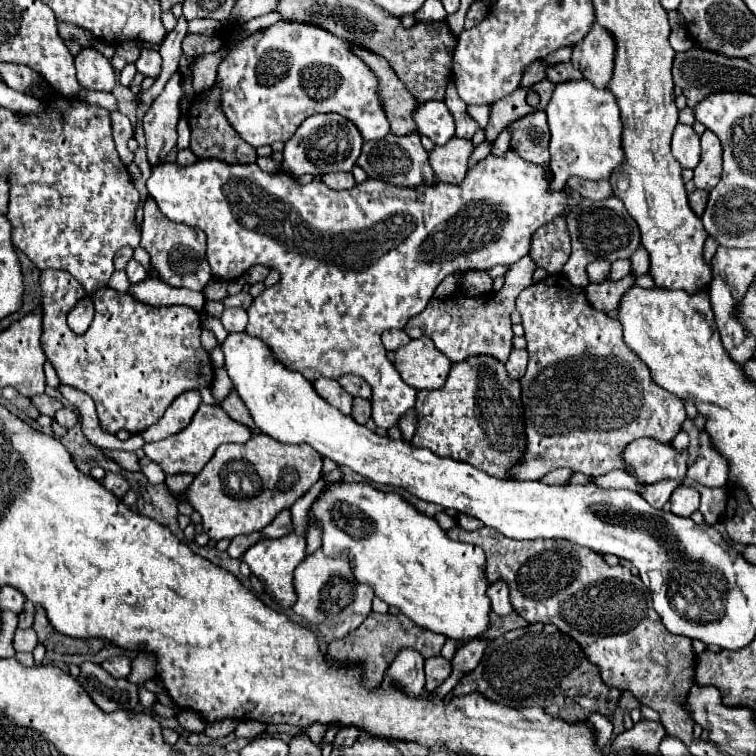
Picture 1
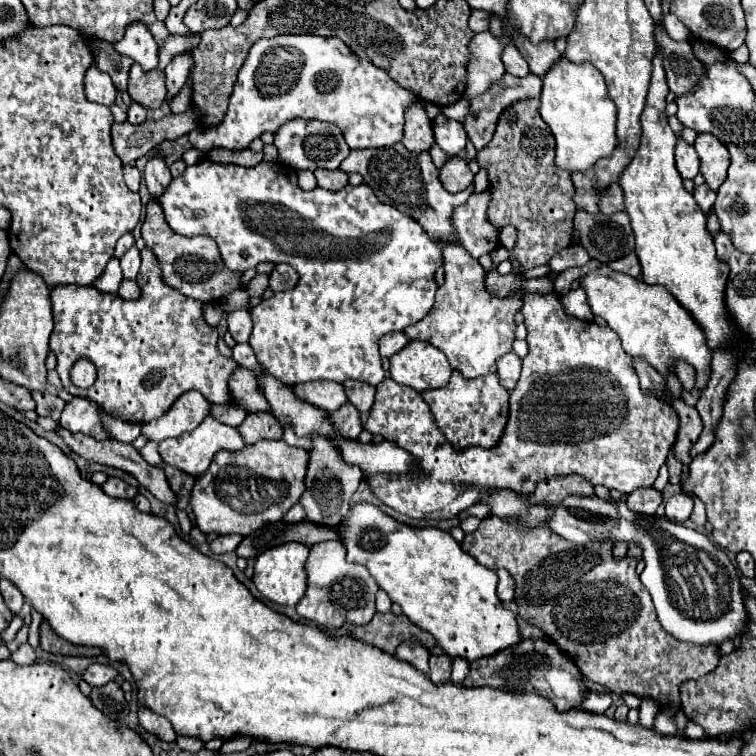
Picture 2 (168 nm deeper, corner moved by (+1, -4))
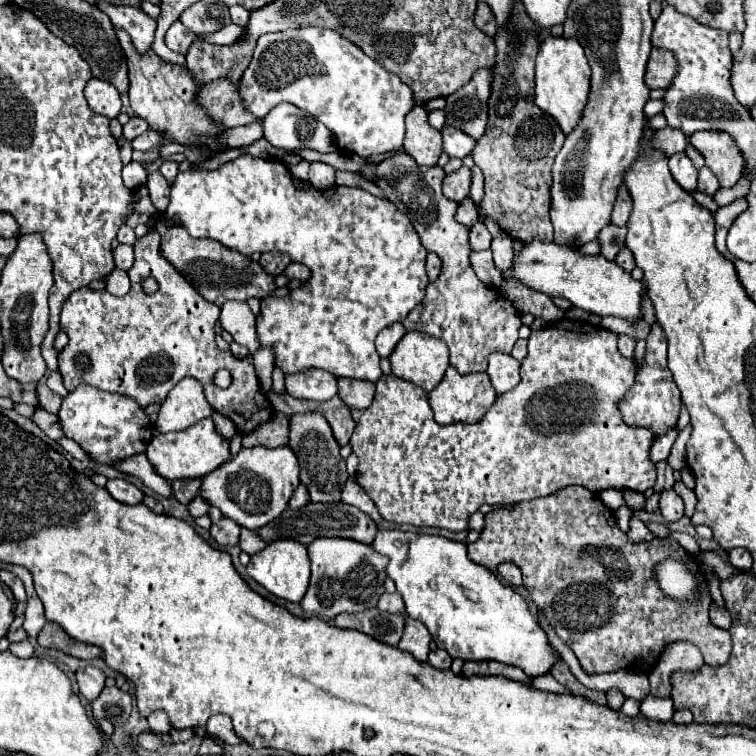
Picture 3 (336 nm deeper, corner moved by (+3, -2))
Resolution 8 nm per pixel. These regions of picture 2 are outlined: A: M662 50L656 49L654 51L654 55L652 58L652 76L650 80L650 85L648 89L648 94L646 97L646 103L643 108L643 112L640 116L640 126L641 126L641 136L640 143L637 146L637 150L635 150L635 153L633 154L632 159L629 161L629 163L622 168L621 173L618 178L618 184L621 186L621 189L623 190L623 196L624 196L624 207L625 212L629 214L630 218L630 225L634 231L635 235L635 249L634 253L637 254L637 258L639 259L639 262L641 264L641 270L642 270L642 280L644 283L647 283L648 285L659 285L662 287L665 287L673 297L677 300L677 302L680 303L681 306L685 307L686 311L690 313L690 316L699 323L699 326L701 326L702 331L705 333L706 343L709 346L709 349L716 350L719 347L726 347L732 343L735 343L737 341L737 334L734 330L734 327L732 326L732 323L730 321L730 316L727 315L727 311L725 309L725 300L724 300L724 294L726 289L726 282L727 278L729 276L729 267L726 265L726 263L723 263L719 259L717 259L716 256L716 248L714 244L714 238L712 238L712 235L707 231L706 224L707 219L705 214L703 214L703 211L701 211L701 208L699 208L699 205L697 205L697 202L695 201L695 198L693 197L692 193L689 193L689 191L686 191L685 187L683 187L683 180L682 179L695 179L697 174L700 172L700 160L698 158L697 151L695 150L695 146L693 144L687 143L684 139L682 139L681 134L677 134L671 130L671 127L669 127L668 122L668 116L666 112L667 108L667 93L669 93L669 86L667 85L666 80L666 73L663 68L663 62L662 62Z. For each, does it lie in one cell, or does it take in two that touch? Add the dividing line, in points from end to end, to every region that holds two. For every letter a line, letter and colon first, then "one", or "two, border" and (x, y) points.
A: two, border (676, 135), (673, 158), (675, 167), (682, 178)

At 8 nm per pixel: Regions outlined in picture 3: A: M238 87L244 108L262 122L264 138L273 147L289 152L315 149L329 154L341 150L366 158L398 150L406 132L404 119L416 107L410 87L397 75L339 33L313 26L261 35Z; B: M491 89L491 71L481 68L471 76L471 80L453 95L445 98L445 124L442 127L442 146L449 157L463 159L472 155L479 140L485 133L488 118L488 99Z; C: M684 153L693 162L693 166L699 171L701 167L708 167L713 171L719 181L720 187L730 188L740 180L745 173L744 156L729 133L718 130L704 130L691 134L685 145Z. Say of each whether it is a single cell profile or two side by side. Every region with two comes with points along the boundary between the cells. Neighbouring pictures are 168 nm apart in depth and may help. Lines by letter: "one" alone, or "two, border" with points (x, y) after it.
A: two, border (260, 120), (274, 106), (285, 101), (290, 102), (317, 119), (332, 134), (339, 149)
B: two, border (445, 124), (454, 126), (476, 139)
C: two, border (688, 140), (703, 157), (705, 165)

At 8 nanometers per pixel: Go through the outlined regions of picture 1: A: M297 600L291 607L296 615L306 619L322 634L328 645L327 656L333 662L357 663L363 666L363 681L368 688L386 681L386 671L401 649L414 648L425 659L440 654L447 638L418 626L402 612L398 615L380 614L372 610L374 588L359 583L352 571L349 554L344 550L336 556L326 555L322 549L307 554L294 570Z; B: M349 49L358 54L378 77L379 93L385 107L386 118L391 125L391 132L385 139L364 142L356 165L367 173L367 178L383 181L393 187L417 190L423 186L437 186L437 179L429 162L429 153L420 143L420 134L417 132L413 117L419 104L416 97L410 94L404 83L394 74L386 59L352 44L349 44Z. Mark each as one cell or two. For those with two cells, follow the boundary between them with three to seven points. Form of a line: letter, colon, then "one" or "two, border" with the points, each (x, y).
A: two, border (371, 611), (359, 626), (350, 630), (344, 636), (333, 639), (329, 644)
B: two, border (416, 132), (412, 131), (402, 135), (391, 133)

